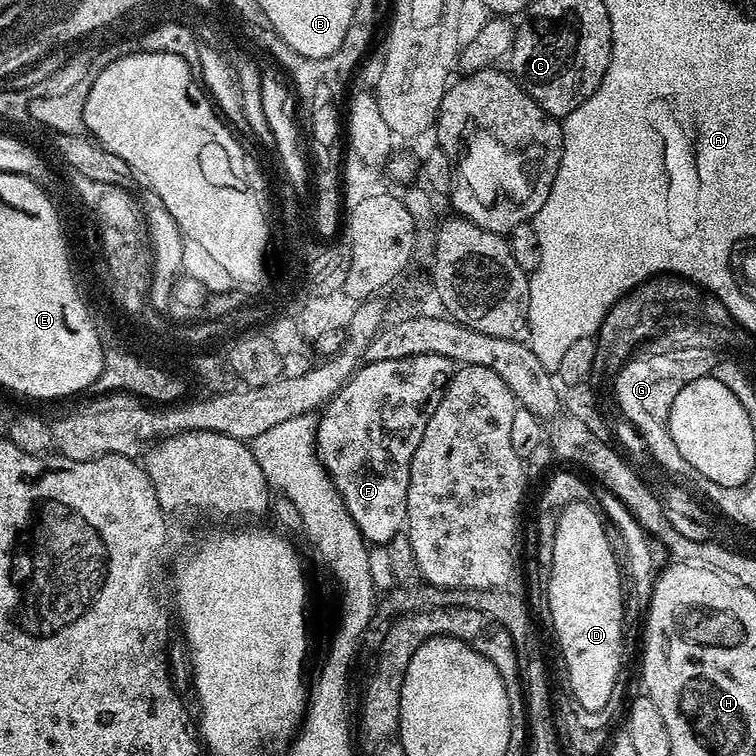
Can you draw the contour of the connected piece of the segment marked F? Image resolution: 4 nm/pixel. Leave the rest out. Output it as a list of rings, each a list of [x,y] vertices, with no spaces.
[[[422,354],[390,361],[374,361],[357,367],[352,377],[337,390],[324,405],[316,422],[316,454],[321,464],[332,475],[336,489],[350,510],[350,518],[358,526],[364,539],[372,546],[386,546],[391,539],[405,531],[408,518],[406,494],[410,486],[410,462],[430,414],[438,410],[442,394],[452,378],[454,364],[438,354]]]

